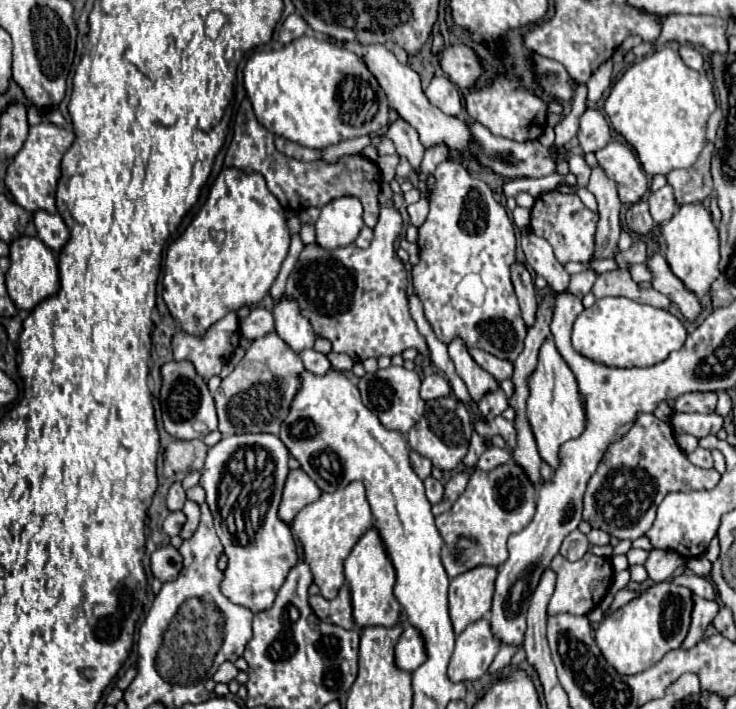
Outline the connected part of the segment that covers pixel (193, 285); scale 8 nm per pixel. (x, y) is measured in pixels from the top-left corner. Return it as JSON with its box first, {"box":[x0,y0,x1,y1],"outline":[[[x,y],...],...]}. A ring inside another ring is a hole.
{"box":[163,168,287,338],"outline":[[[225,168],[213,182],[207,202],[166,253],[163,300],[177,328],[201,338],[225,314],[243,306],[257,306],[269,294],[287,252],[285,212],[267,190],[263,176]],[[211,228],[219,234],[211,234]]]}

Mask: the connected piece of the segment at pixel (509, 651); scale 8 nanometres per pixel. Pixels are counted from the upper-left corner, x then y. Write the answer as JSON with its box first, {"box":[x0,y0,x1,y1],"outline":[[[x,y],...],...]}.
{"box":[489,646,517,674],"outline":[[[501,646],[501,650],[499,650],[499,654],[495,656],[495,662],[489,666],[489,672],[491,674],[495,674],[495,672],[499,672],[501,668],[505,668],[509,662],[511,662],[511,658],[513,658],[513,654],[515,654],[515,650],[517,650],[517,646]]]}

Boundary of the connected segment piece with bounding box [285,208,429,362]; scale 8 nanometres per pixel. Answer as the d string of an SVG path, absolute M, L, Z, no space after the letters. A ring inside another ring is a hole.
M383 208L369 248L363 250L351 244L337 250L323 250L317 244L307 244L287 278L285 296L299 304L313 332L327 338L333 344L333 352L343 352L355 362L401 354L403 348L417 348L423 354L429 352L425 338L417 332L415 320L409 314L408 272L395 254L399 234L399 212L395 208ZM391 344L399 344L395 352L389 352Z

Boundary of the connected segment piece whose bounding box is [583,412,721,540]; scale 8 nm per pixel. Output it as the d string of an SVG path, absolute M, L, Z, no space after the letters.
M639 412L631 430L607 448L595 474L589 478L583 498L583 520L617 540L635 540L653 526L657 506L669 492L713 490L719 478L717 470L703 470L689 462L667 422L655 414Z

